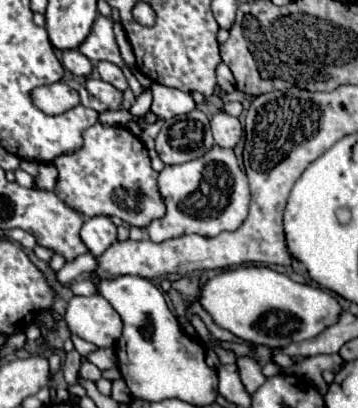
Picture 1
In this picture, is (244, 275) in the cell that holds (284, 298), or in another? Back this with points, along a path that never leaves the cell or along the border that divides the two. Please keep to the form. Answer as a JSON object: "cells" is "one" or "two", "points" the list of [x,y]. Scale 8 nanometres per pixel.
{"cells":"one","points":[[264,291]]}

